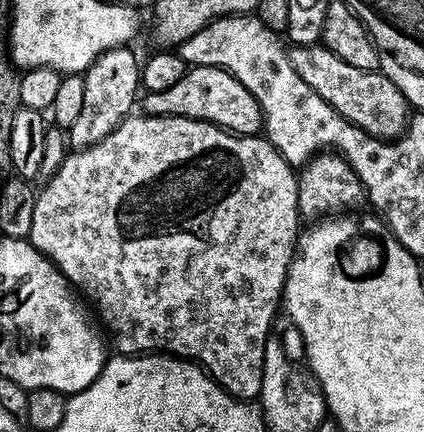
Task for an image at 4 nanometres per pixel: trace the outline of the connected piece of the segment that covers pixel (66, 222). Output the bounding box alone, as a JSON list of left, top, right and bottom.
[29,114,301,401]

